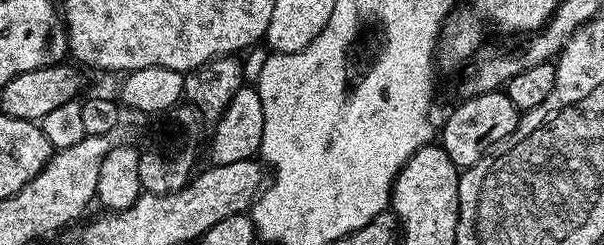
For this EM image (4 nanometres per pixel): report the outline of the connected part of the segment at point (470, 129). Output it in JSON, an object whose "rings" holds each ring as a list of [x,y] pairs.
{"rings":[[[492,91],[476,95],[470,99],[461,99],[458,107],[445,119],[445,128],[440,128],[439,143],[445,148],[447,157],[459,169],[473,167],[494,145],[503,142],[511,133],[515,133],[519,112],[511,97],[504,91]]]}

